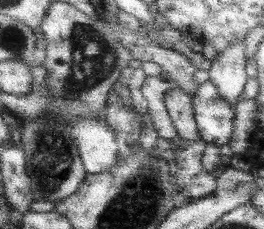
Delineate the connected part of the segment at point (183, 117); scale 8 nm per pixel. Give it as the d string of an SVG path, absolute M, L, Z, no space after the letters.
M174 88L166 96L166 107L176 126L178 135L191 145L200 140L201 135L196 121L194 97L181 88Z

